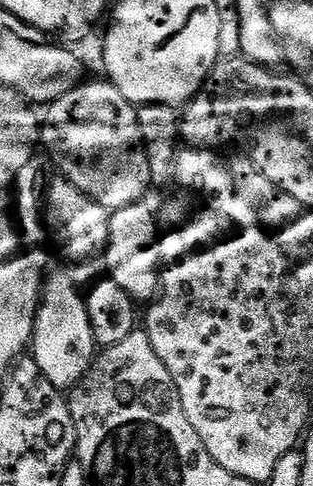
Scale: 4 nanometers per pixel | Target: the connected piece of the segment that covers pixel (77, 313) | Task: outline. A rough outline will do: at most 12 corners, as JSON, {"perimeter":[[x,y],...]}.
{"perimeter":[[44,285],[30,353],[70,392],[97,357],[87,299]]}

